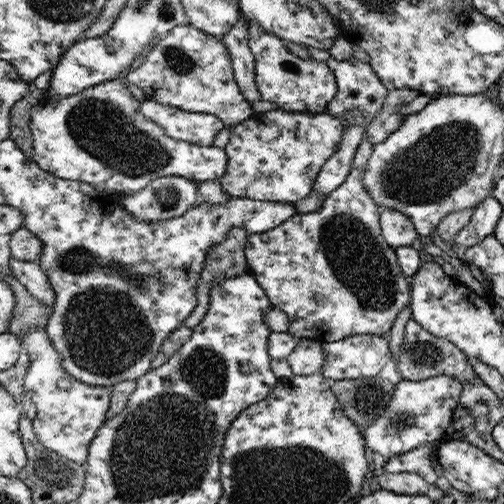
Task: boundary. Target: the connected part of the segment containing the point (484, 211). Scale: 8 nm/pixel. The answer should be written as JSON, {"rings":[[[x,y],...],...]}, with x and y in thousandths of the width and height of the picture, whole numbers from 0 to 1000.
{"rings":[[[960,395],[960,401],[940,415],[929,444],[901,470],[901,482],[923,490],[950,486],[960,472],[982,462],[982,448],[996,427],[998,409],[988,395]]]}

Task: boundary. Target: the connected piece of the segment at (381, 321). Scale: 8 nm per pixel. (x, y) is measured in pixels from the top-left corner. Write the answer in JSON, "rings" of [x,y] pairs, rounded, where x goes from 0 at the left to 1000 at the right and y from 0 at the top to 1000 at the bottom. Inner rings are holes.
{"rings":[[[724,274],[712,286],[698,315],[698,337],[683,365],[649,389],[635,417],[611,425],[587,425],[560,446],[520,464],[494,464],[484,492],[496,544],[526,575],[542,609],[575,633],[571,661],[589,673],[627,679],[667,679],[710,663],[766,663],[782,651],[794,617],[813,599],[810,563],[800,536],[790,528],[790,506],[770,488],[758,460],[758,413],[722,375],[718,347],[742,286]]]}

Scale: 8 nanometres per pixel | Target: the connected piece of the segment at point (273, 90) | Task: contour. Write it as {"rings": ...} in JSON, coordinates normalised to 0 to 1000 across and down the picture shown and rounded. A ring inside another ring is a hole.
{"rings":[[[506,44],[492,46],[494,93],[506,111],[506,165],[518,196],[544,202],[552,216],[571,222],[649,222],[649,210],[671,185],[671,165],[665,147],[647,123],[623,117],[603,119],[577,105],[562,75],[528,63]]]}

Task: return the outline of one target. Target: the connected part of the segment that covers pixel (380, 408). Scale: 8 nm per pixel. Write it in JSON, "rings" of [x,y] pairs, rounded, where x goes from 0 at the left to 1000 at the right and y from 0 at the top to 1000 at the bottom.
{"rings":[[[752,746],[659,758],[657,774],[681,804],[690,829],[712,853],[734,845],[762,819],[778,786],[778,758]]]}

